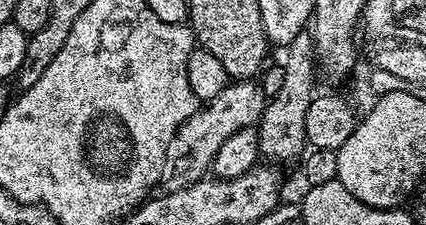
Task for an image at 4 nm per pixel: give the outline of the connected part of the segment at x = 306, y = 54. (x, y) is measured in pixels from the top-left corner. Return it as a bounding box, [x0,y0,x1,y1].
[257,30,317,163]

